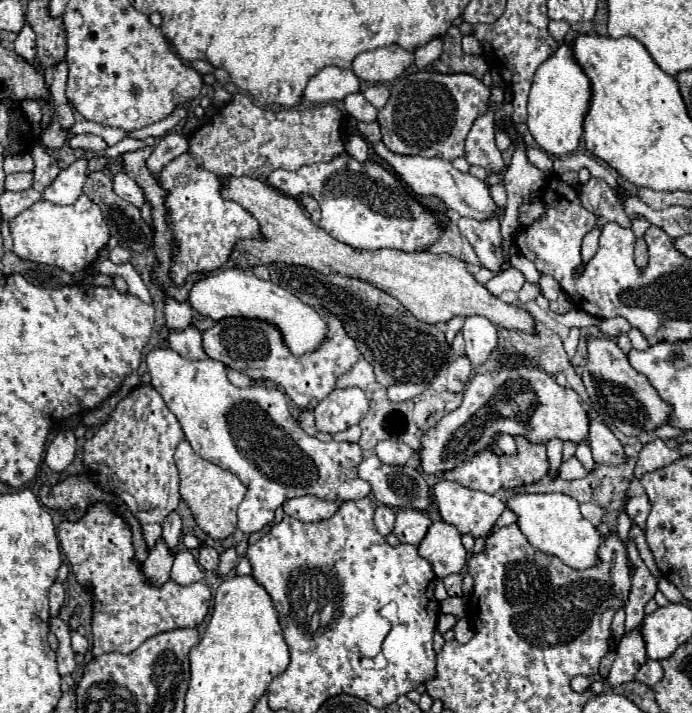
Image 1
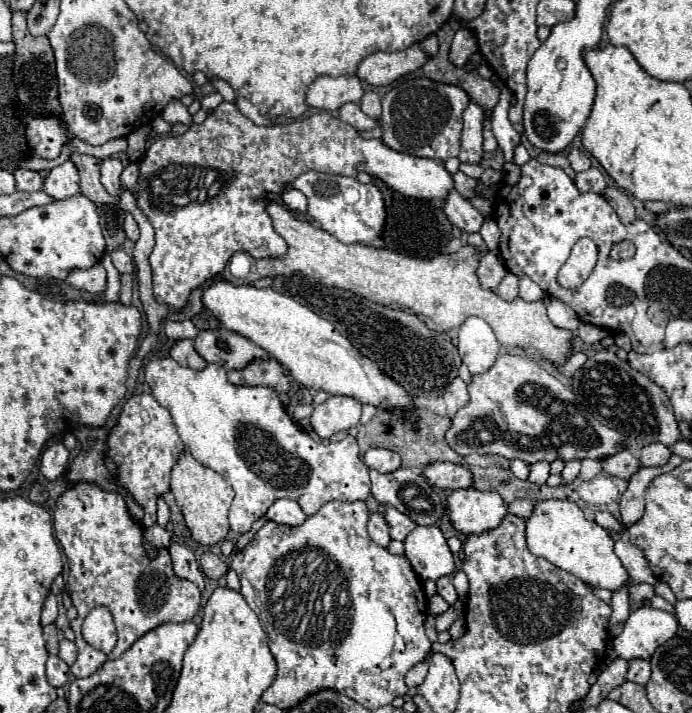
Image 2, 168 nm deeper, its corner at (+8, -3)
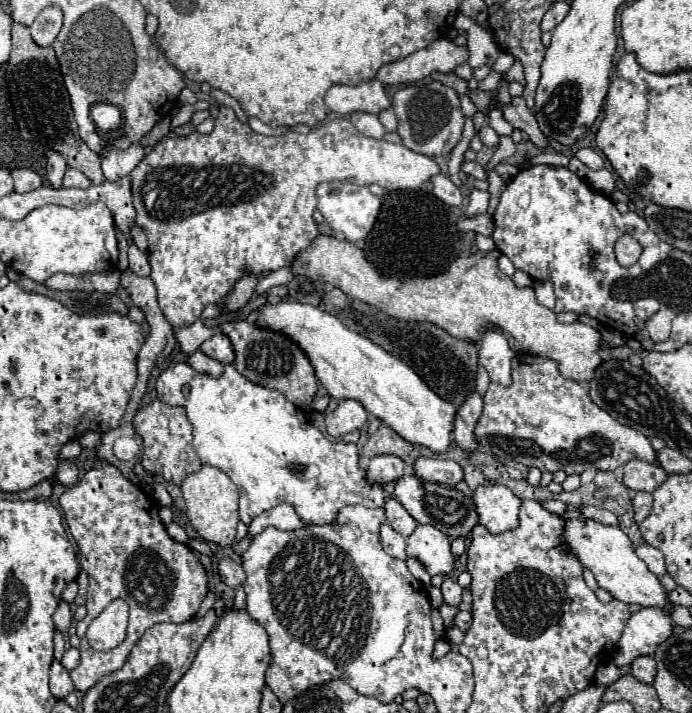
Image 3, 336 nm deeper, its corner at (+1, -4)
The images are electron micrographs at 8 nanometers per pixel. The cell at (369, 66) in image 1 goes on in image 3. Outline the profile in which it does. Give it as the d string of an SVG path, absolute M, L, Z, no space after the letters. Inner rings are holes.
M435 39L429 47L411 53L407 59L383 65L377 73L377 79L383 85L399 85L399 83L413 83L419 81L433 71L449 73L455 71L457 65L465 63L469 57L467 47L455 45L451 39Z

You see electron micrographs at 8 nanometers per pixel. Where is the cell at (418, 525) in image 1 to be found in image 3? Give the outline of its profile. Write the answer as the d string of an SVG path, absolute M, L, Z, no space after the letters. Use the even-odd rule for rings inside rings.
M387 499L385 503L385 513L387 513L387 523L397 531L401 533L403 537L409 537L413 533L413 529L417 527L417 521L407 513L407 509L395 499Z

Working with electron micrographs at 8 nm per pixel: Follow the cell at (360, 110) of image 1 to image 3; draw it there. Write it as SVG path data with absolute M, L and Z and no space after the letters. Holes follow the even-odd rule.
M351 113L351 123L357 127L359 133L363 133L365 137L371 137L371 139L383 139L385 135L385 129L383 125L379 123L377 115L371 115L371 113Z

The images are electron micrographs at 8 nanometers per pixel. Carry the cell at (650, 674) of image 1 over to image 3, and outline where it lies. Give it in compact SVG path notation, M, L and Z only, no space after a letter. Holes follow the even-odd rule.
M651 655L637 657L637 659L631 663L631 675L633 675L635 679L639 679L641 683L653 683L655 673L657 673L657 667L655 667L655 659L653 659Z

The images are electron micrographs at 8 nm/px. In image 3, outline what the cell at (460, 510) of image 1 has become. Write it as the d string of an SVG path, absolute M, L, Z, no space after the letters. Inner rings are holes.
M485 485L473 491L473 503L477 505L479 523L491 533L505 533L519 527L521 499L505 485Z

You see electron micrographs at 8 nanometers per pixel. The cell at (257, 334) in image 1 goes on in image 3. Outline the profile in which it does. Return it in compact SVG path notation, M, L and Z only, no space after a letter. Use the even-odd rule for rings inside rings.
M219 331L201 345L201 351L205 355L221 361L223 365L227 365L227 363L231 363L231 359L235 359L235 353L231 351L231 341Z

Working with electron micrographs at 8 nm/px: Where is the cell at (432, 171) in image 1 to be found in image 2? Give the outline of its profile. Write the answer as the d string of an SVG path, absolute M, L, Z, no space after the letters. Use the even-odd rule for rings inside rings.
M222 102L202 124L192 124L182 136L156 138L140 162L140 178L134 194L138 198L140 210L148 216L156 232L156 244L150 254L156 300L180 310L186 304L188 294L202 286L208 278L220 274L230 256L238 250L246 250L254 258L282 256L286 252L286 242L274 232L272 220L264 210L266 200L262 198L266 198L268 192L282 194L282 184L292 182L308 170L342 176L356 176L360 170L364 170L384 180L402 196L416 200L444 202L454 190L454 180L444 164L430 158L396 152L384 146L382 140L364 140L352 126L330 114L330 111L318 110L316 114L302 114L300 118L263 116L263 126L256 126L232 102Z

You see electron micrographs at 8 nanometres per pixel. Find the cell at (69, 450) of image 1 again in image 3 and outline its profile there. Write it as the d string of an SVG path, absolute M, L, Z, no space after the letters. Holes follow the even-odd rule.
M61 461L59 467L57 467L57 479L63 483L63 485L75 485L77 483L77 477L79 477L79 471L75 467L75 463L71 461Z

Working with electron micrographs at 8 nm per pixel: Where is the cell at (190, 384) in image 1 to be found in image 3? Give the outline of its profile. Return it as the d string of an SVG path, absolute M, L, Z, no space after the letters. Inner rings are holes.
M175 363L159 375L155 389L159 401L167 405L183 405L187 409L187 417L193 425L193 447L201 463L221 469L239 487L239 517L243 523L251 523L255 515L261 515L263 511L277 507L279 503L293 505L297 515L311 525L335 523L339 509L345 505L385 505L383 487L369 485L365 481L365 469L359 467L359 451L355 443L331 441L311 423L307 413L287 401L283 393L251 383L231 365L227 365L225 373L215 379L211 375L197 373L189 363ZM185 385L189 385L187 397L183 395Z

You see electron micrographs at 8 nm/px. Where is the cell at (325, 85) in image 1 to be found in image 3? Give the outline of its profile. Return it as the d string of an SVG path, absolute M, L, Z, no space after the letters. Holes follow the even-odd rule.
M377 79L363 81L357 87L351 85L333 85L325 95L325 105L329 111L339 115L349 115L355 111L365 111L379 115L391 107L391 99L385 91L385 85Z

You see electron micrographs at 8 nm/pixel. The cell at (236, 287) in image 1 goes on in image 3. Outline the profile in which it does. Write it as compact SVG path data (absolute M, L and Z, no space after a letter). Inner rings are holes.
M281 301L275 305L265 303L261 307L257 323L259 323L259 327L271 327L273 331L283 331L287 337L295 339L295 343L299 343L299 347L303 347L303 351L311 359L311 365L315 367L315 375L317 375L319 383L327 389L327 393L331 397L359 401L367 409L367 413L381 419L395 433L399 433L405 441L423 445L423 447L431 449L433 453L445 453L449 449L449 445L453 443L451 433L453 433L453 421L455 421L457 407L451 405L449 401L443 401L407 363L397 359L389 351L381 349L379 345L375 345L367 337L347 329L331 313L327 313L319 307L313 307L313 305L297 303L297 301Z

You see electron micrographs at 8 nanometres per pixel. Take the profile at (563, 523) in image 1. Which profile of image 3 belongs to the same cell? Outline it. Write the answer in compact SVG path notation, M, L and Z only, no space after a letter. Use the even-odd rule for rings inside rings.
M569 509L565 515L565 539L575 553L583 567L589 567L605 591L613 595L613 599L623 603L637 603L641 607L659 607L669 615L675 611L673 603L669 601L669 593L663 589L657 575L653 575L647 565L635 555L635 547L631 539L619 529L611 525L601 525L591 519L583 519L577 509Z

